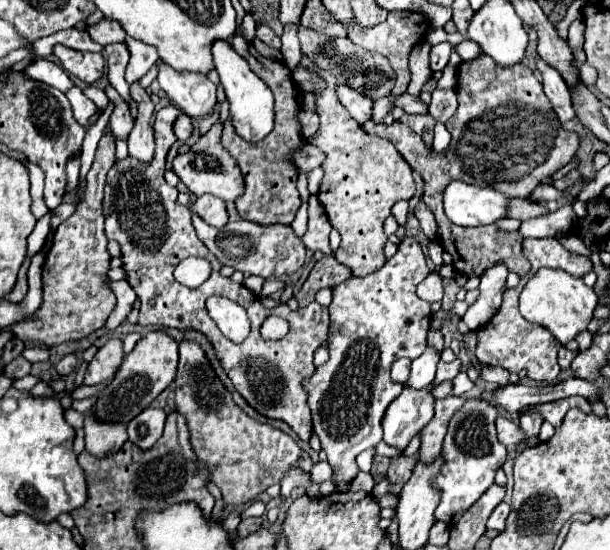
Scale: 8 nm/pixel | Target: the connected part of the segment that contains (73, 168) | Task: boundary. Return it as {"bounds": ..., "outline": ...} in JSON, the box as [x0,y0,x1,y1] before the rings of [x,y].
{"bounds":[66,160,80,192],"outline":[[[80,160],[66,164],[66,176],[68,176],[66,192],[72,192],[76,188],[76,184],[78,184],[78,172],[80,172]]]}

